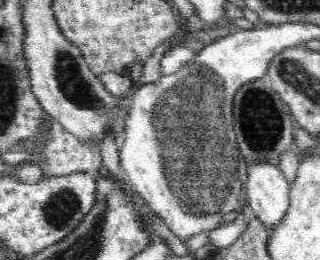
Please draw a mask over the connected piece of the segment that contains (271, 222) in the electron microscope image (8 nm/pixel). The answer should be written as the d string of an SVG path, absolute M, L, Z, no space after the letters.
M255 163L243 168L247 200L253 216L268 228L278 227L291 203L290 184L278 166Z

